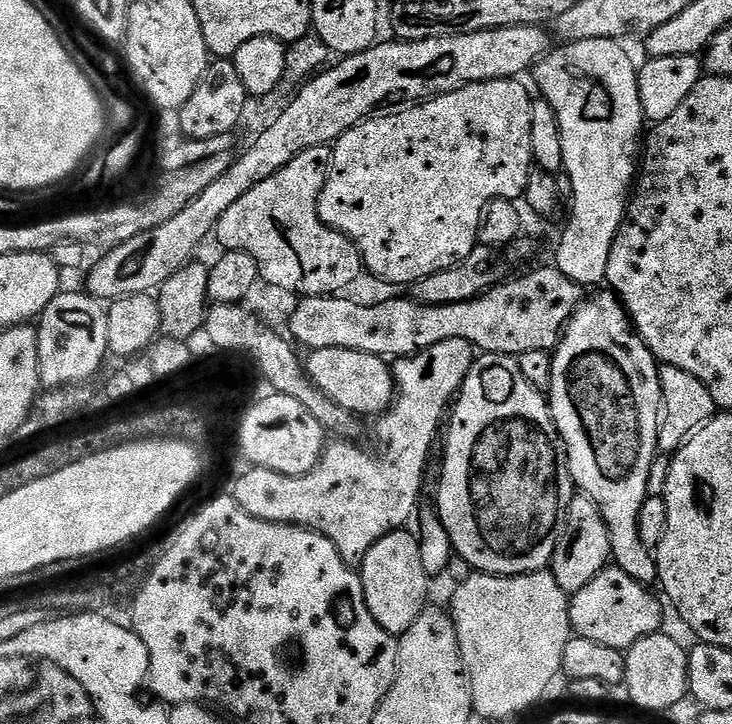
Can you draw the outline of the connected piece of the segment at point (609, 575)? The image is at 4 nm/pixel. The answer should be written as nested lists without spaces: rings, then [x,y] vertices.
[[[603,568],[582,590],[571,593],[568,613],[573,633],[590,638],[590,642],[602,642],[602,646],[632,648],[634,642],[661,631],[663,626],[664,604],[652,591],[649,585],[634,582],[621,568]]]

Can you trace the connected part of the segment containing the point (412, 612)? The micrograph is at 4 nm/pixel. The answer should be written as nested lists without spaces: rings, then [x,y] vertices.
[[[408,531],[391,532],[386,534],[386,538],[378,538],[378,542],[366,550],[364,559],[358,564],[366,606],[370,614],[374,614],[374,622],[397,638],[418,622],[418,614],[422,614],[422,610],[430,604],[430,577],[426,566],[422,566],[420,541],[415,531]]]

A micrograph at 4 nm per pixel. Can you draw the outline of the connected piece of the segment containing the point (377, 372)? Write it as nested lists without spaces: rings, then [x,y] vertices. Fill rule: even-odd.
[[[318,348],[309,356],[312,357],[306,360],[308,379],[318,386],[318,390],[322,390],[324,396],[338,402],[338,406],[347,412],[360,418],[376,418],[392,407],[396,382],[385,357],[345,348]]]

